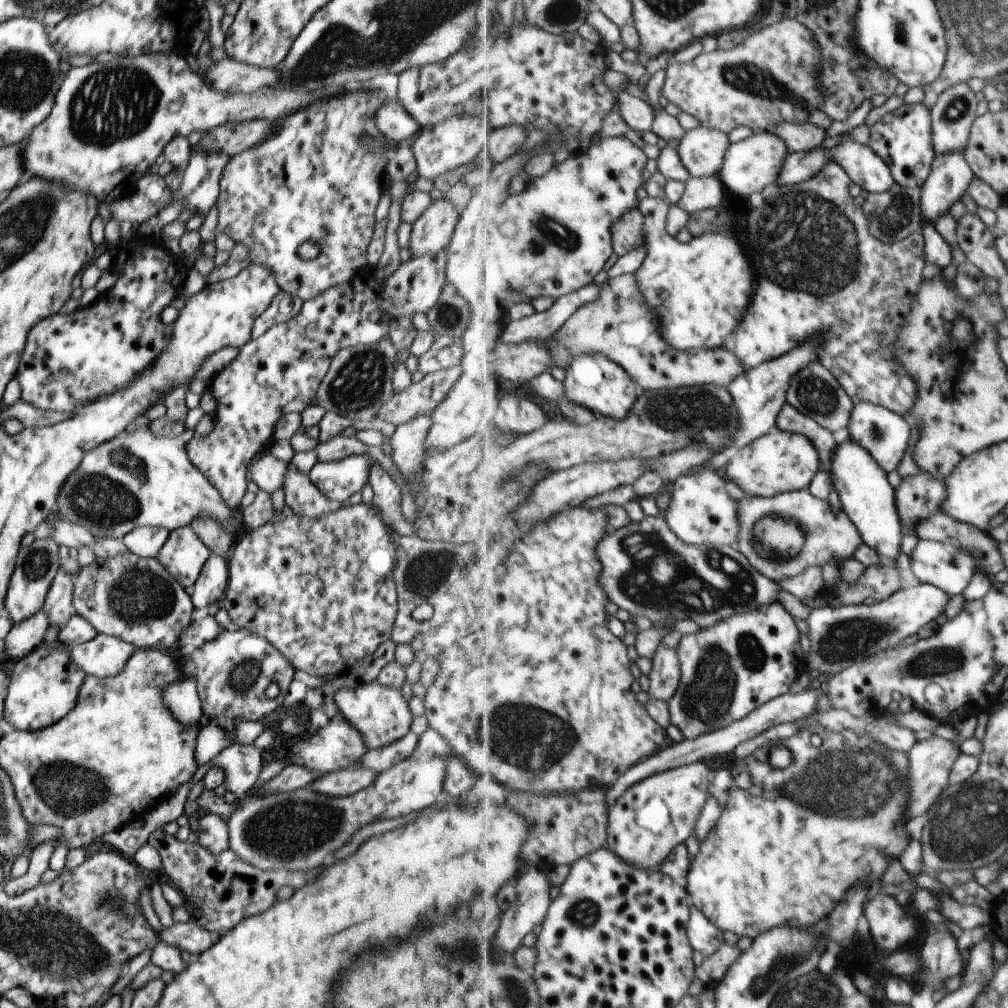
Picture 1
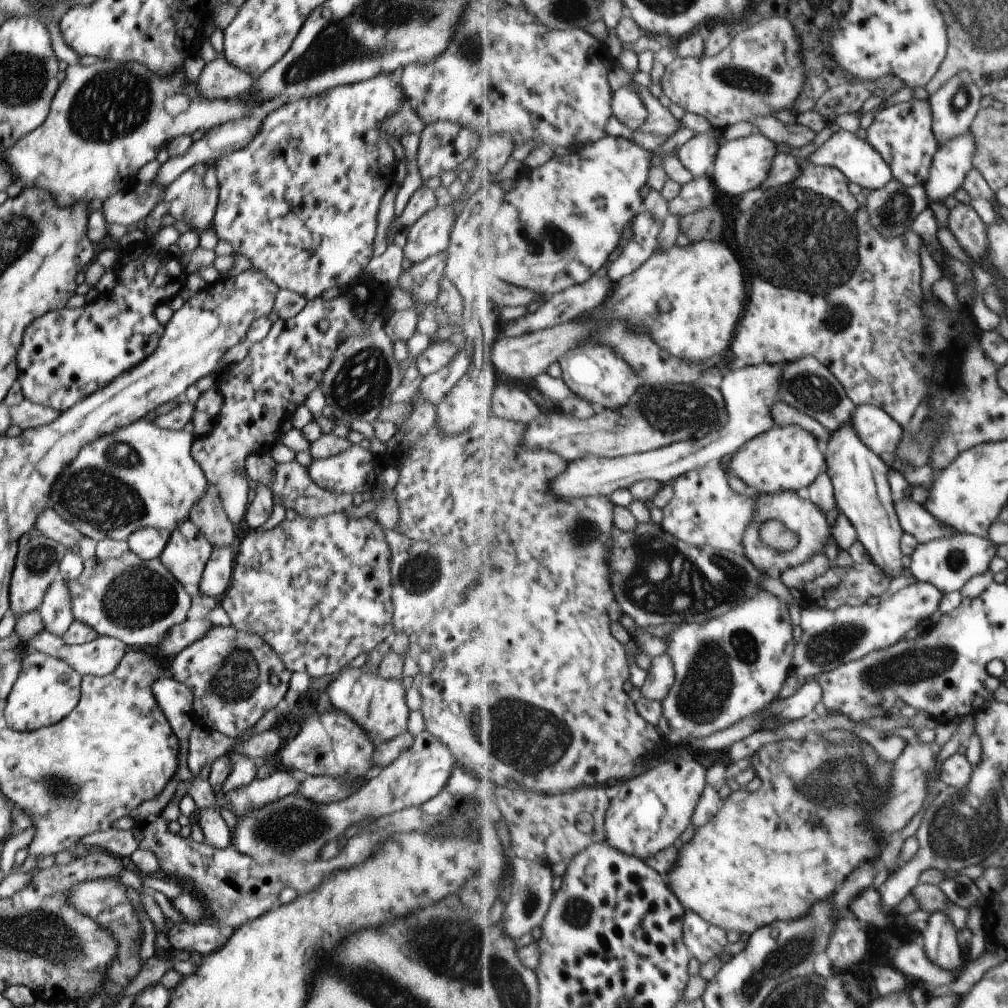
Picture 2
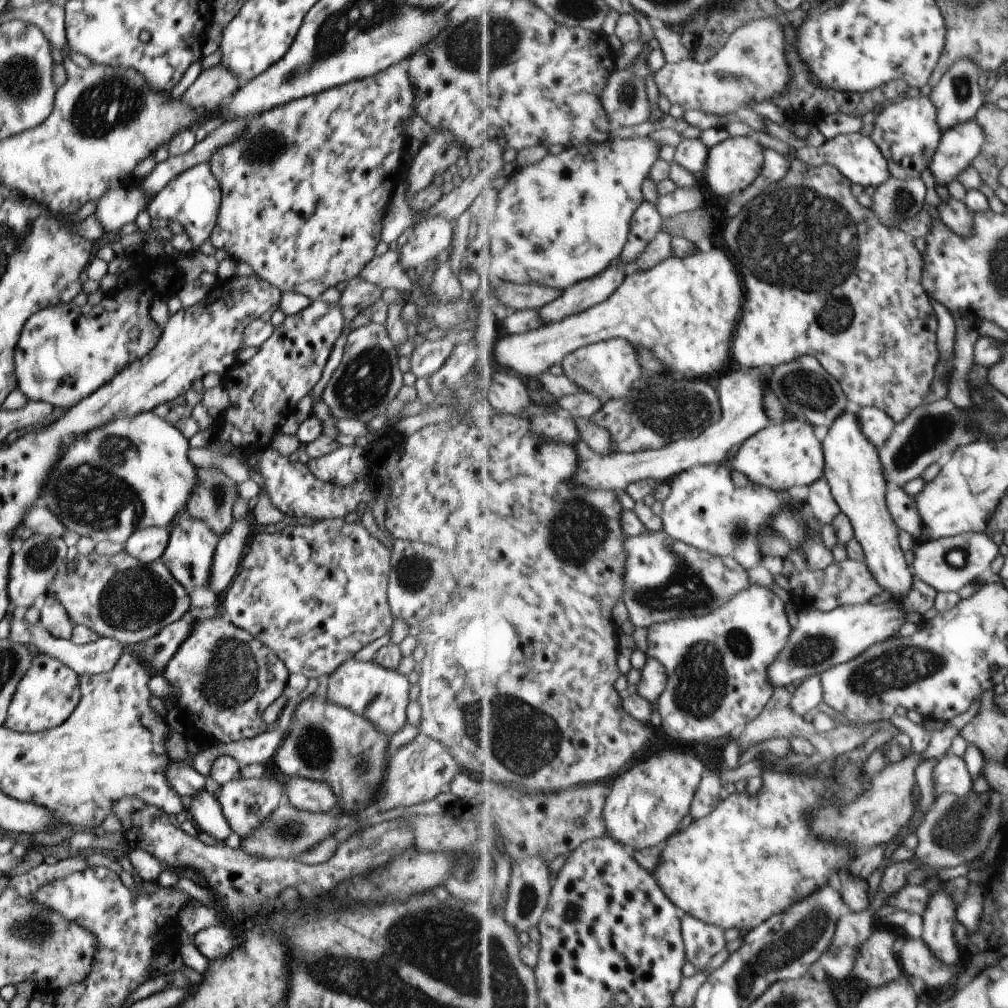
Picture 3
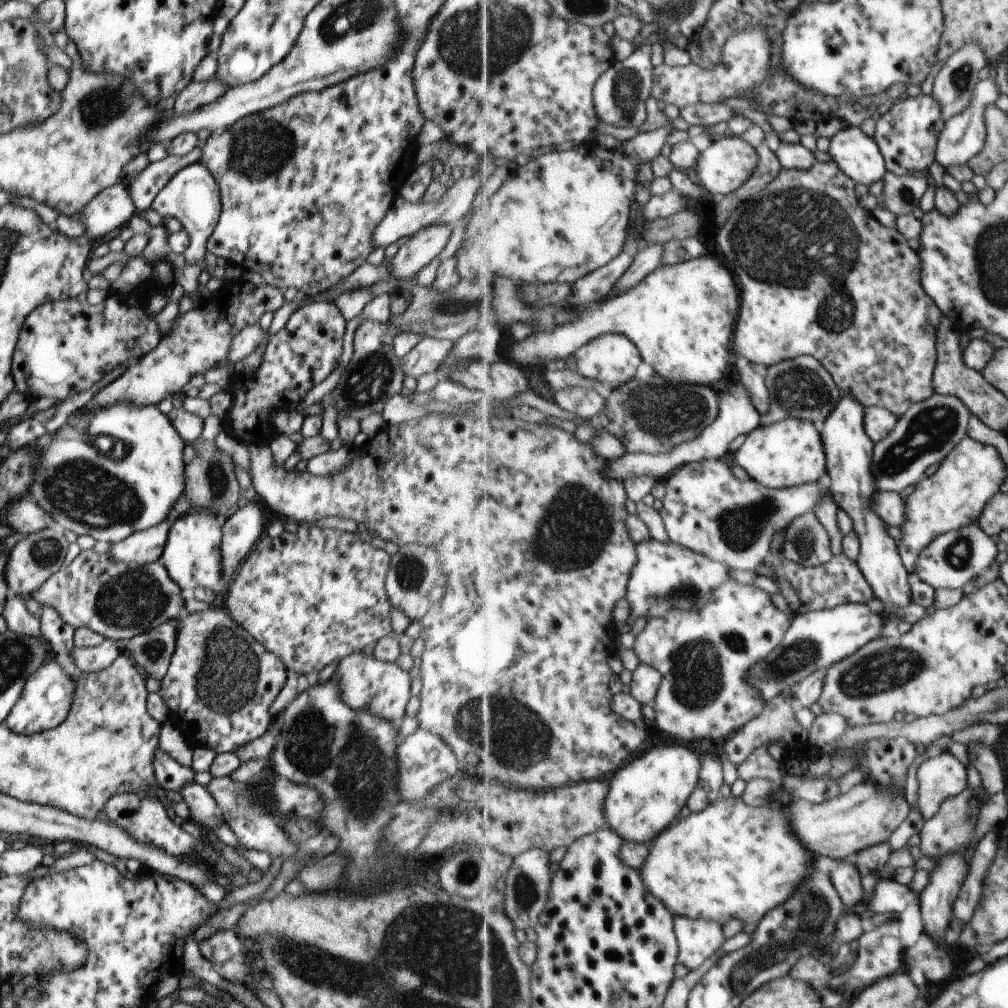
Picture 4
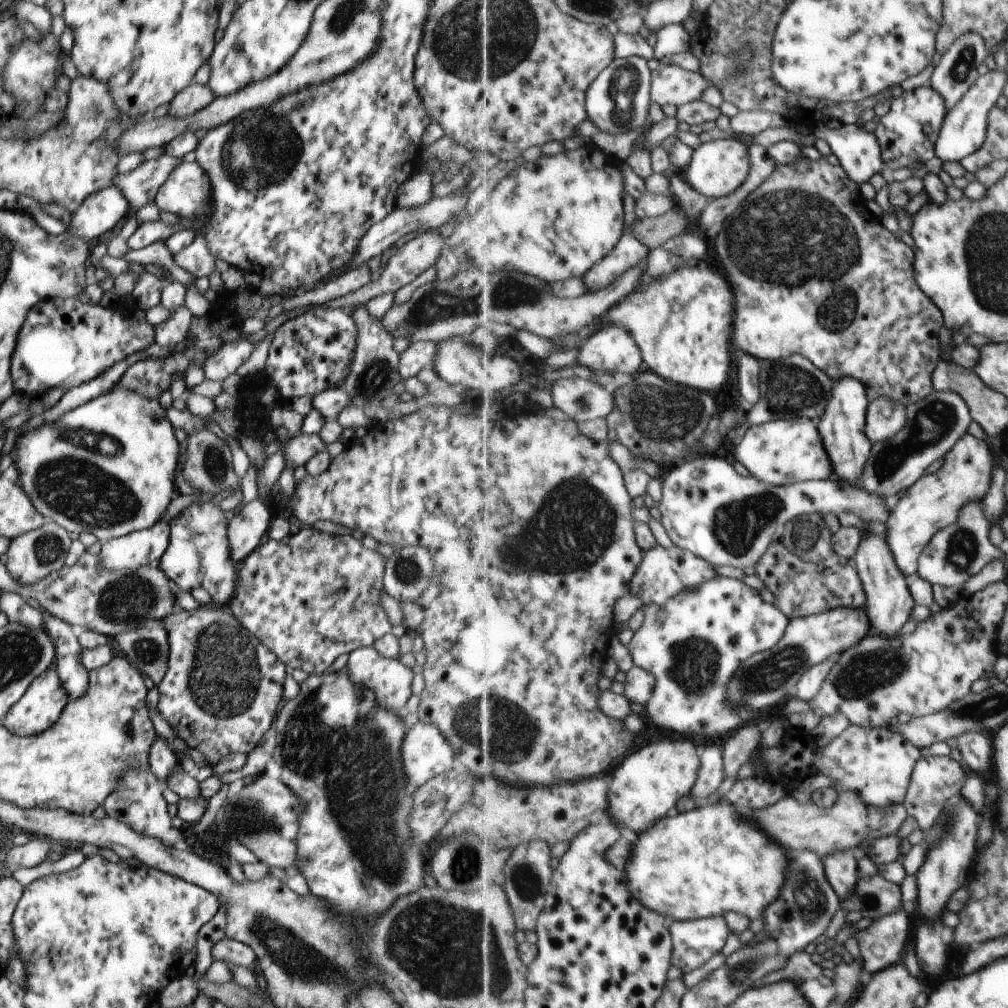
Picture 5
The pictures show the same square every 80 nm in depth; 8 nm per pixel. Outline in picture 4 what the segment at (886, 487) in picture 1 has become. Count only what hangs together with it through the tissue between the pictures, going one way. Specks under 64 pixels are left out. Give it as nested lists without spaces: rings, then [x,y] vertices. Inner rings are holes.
[[[843,394],[841,402],[824,422],[821,432],[828,460],[827,482],[829,490],[841,509],[848,512],[854,522],[854,531],[860,538],[860,557],[857,562],[869,584],[876,592],[876,598],[884,604],[883,611],[888,622],[900,622],[898,616],[889,612],[891,604],[907,606],[913,602],[909,571],[904,565],[900,548],[889,534],[887,521],[875,510],[874,498],[879,492],[876,476],[872,472],[876,443],[865,430],[864,406],[855,397]]]

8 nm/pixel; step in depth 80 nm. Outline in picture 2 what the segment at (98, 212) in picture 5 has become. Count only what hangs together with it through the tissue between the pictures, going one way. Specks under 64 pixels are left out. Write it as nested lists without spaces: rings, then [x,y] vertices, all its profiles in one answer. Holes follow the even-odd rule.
[[[138,182],[131,191],[123,190],[109,195],[99,210],[107,223],[127,227],[143,220],[161,200],[163,193],[164,187],[159,184]]]

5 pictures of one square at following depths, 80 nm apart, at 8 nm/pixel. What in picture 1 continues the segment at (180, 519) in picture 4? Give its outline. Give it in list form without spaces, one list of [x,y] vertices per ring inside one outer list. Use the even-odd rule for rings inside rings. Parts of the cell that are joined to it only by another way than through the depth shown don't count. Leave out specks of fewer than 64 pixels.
[[[187,526],[169,531],[168,537],[154,558],[189,592],[209,555],[208,548]]]

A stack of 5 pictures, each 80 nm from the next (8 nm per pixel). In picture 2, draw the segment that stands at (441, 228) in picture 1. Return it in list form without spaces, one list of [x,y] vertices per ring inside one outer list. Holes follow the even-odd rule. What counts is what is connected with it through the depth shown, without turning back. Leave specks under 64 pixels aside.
[[[451,204],[435,205],[408,227],[402,247],[405,264],[421,262],[447,250],[456,213]]]

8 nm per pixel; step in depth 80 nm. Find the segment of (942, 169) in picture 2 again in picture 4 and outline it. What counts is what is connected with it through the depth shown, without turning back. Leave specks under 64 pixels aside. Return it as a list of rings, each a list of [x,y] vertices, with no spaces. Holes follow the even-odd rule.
[[[983,76],[978,82],[972,104],[968,110],[962,112],[960,115],[954,116],[945,123],[938,142],[935,160],[943,167],[945,172],[947,172],[948,167],[969,164],[969,162],[986,147],[988,128],[985,122],[985,111],[990,104],[997,102],[999,93],[1000,88],[997,82],[995,82],[995,79],[990,80]]]

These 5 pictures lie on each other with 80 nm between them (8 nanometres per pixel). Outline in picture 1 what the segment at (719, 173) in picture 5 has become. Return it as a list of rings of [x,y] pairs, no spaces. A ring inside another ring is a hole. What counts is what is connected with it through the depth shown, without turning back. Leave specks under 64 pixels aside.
[[[757,131],[749,138],[733,143],[726,154],[726,161],[719,178],[727,188],[739,196],[739,200],[751,196],[753,192],[761,192],[769,184],[778,183],[785,160],[790,150],[788,144],[777,133]]]

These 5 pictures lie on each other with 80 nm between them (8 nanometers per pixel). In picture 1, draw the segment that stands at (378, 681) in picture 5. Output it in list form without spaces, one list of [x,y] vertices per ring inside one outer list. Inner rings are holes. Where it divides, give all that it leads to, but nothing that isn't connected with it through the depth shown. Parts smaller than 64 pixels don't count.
[[[376,680],[352,689],[339,689],[334,694],[333,703],[341,718],[357,730],[367,751],[383,748],[410,730],[412,716],[401,693],[395,688],[381,686]]]

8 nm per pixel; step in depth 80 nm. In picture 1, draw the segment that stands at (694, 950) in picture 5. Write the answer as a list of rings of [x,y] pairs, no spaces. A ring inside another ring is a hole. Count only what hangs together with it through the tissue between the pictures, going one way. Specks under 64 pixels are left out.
[[[697,905],[692,906],[688,935],[695,950],[704,958],[715,954],[725,942],[725,931],[719,928]]]

